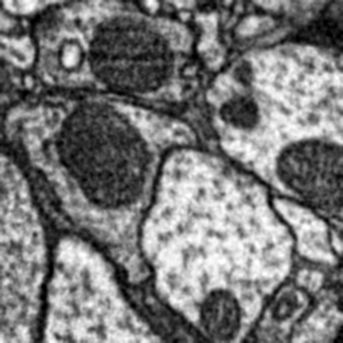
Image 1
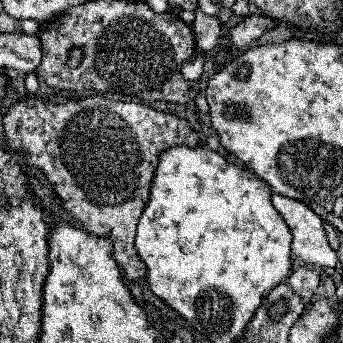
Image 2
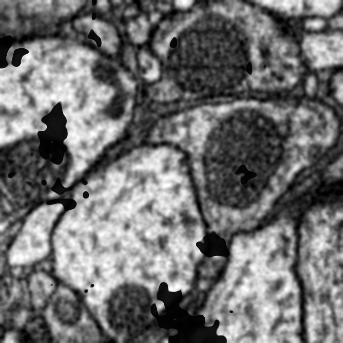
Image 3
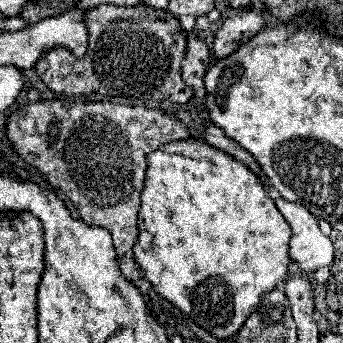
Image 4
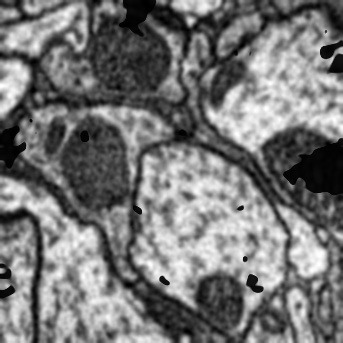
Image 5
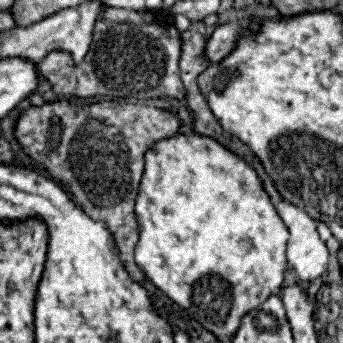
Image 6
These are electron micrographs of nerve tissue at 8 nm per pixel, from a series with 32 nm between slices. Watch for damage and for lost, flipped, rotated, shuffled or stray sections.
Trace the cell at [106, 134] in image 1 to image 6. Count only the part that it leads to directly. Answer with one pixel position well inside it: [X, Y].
[97, 152]

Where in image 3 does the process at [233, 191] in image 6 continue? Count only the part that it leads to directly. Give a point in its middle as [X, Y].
[129, 245]

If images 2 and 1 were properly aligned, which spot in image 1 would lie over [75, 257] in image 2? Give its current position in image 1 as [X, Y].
[75, 260]

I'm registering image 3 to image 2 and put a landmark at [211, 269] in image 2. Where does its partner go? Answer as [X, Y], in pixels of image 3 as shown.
[131, 269]

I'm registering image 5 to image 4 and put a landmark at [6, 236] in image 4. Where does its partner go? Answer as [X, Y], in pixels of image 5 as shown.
[1, 233]

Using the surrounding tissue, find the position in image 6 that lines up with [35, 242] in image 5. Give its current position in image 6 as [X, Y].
[45, 242]

